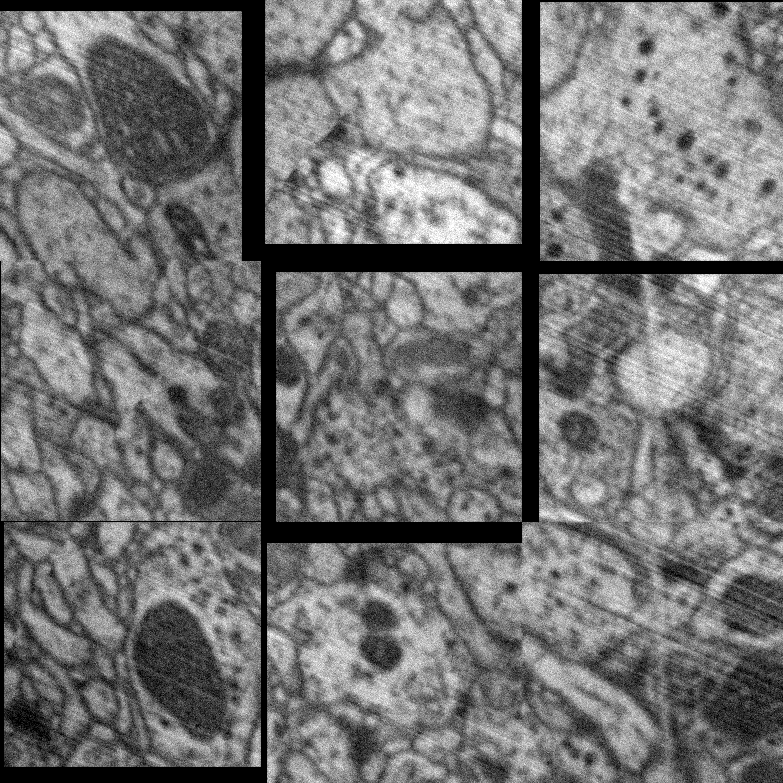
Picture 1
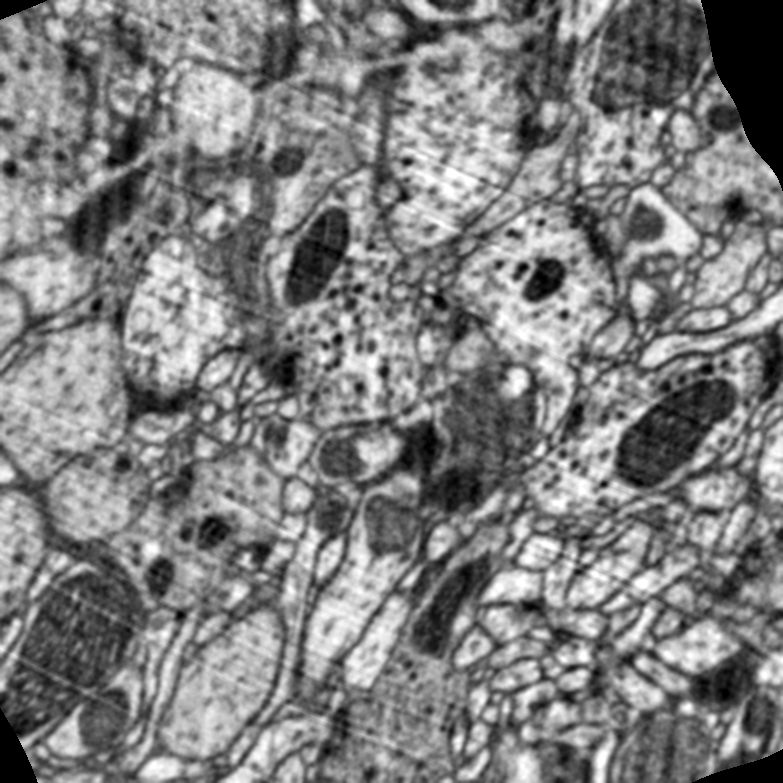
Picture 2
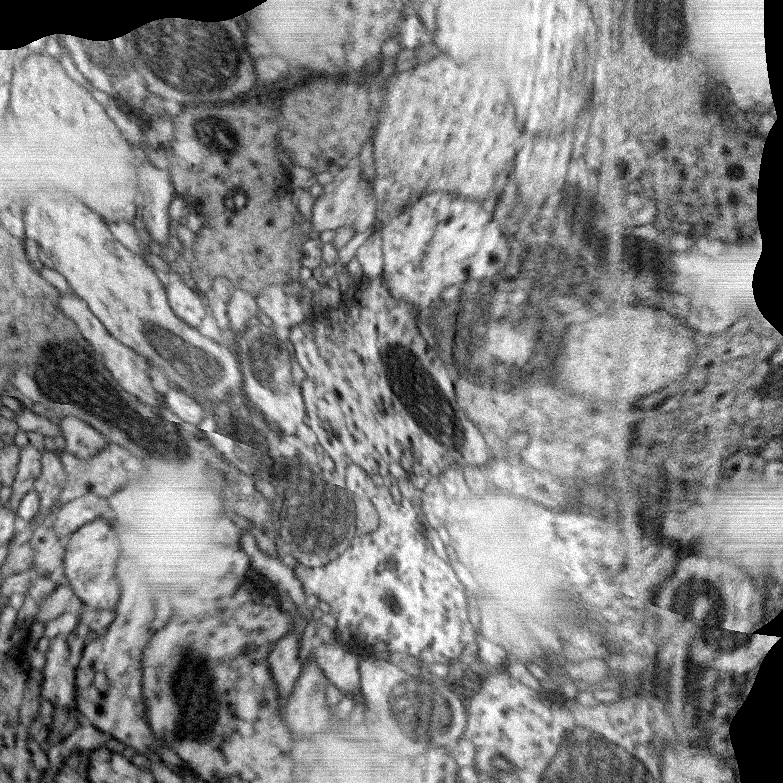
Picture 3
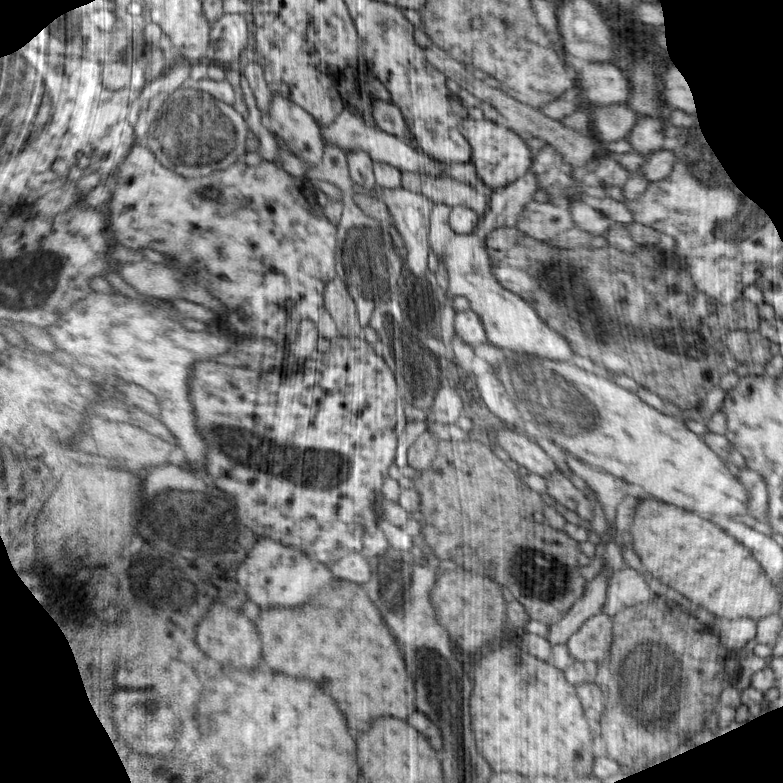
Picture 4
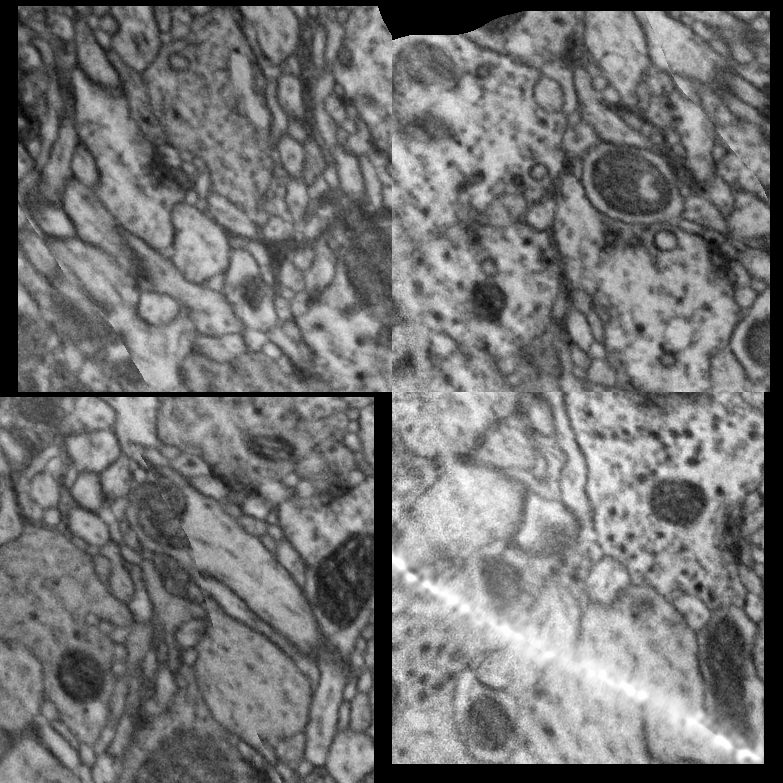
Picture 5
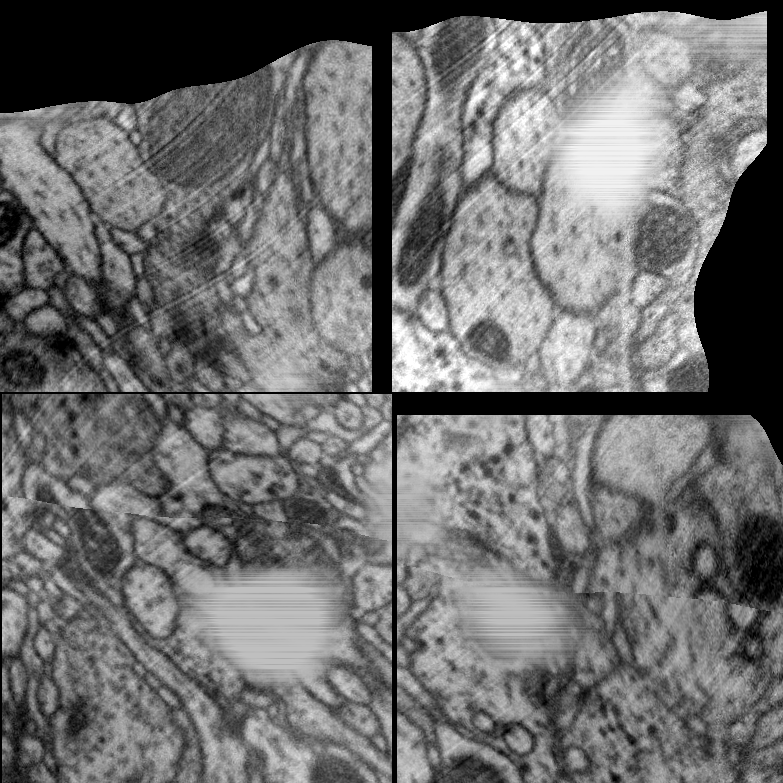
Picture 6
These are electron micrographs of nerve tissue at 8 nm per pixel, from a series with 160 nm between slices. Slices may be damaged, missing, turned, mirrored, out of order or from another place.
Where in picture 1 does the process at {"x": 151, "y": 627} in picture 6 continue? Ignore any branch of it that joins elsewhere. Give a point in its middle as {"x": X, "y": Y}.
{"x": 69, "y": 564}

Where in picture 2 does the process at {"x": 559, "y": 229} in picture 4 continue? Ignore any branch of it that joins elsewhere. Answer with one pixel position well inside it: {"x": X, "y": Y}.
{"x": 476, "y": 645}

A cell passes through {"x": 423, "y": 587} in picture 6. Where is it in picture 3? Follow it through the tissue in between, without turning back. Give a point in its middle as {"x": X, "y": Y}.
{"x": 367, "y": 517}

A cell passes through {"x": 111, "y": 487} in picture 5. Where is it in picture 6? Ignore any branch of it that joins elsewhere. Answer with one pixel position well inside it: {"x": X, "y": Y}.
{"x": 205, "y": 427}

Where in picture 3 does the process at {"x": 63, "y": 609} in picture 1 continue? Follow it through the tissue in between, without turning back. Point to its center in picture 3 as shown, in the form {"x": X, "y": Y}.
{"x": 59, "y": 686}

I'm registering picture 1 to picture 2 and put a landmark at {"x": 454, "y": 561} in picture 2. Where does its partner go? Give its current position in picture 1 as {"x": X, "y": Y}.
{"x": 145, "y": 453}

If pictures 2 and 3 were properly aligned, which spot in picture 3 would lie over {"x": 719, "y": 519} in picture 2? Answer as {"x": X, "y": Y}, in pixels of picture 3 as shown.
{"x": 64, "y": 686}

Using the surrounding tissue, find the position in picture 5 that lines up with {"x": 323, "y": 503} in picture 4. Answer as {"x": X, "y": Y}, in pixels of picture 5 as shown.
{"x": 683, "y": 531}

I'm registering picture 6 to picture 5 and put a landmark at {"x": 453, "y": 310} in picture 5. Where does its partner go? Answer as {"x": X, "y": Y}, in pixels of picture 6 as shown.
{"x": 674, "y": 739}

